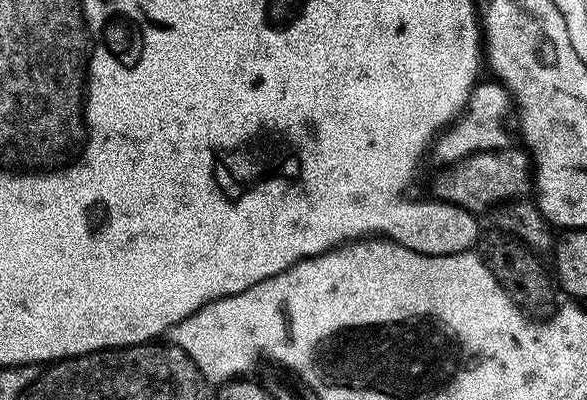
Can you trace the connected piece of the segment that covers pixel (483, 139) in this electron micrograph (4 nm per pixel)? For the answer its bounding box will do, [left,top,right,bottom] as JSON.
[433,81,513,165]

